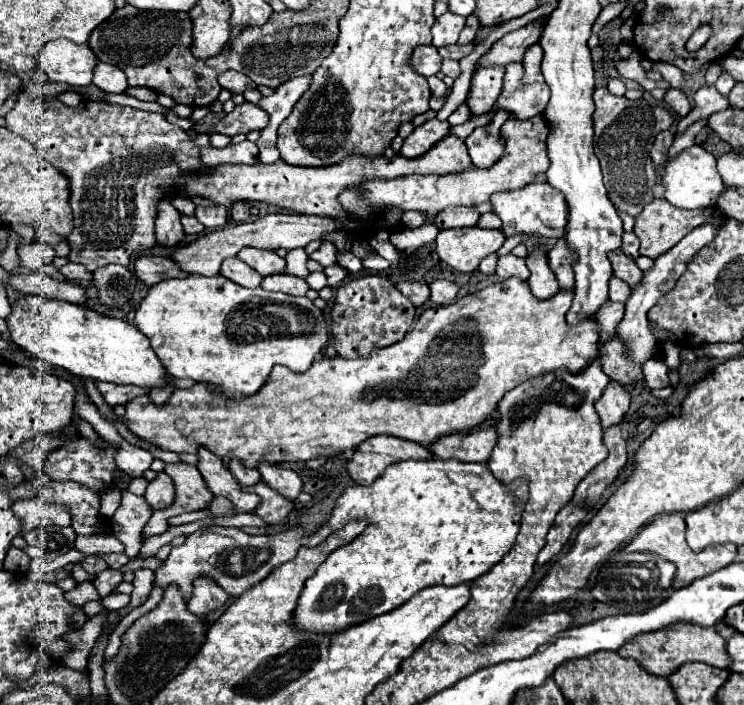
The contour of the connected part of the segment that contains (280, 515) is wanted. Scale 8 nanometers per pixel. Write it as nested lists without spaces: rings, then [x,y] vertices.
[[[259,482],[259,484],[253,484],[253,486],[247,486],[243,488],[245,492],[253,492],[253,494],[259,494],[261,496],[261,506],[255,510],[257,516],[261,516],[265,522],[269,524],[279,524],[287,518],[287,514],[293,510],[295,502],[281,496],[279,492],[273,492],[273,488],[269,488],[269,484],[265,482]]]

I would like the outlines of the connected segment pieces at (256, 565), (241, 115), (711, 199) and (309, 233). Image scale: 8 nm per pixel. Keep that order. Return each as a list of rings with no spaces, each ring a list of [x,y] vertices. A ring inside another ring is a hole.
[[[223,526],[201,528],[191,536],[187,536],[183,546],[171,550],[163,568],[155,572],[155,584],[161,588],[177,584],[185,592],[185,598],[189,600],[193,592],[193,580],[201,574],[209,574],[221,588],[225,588],[227,594],[239,596],[253,584],[261,582],[273,568],[293,560],[303,544],[303,538],[305,536],[301,528],[265,536],[251,536],[239,528],[223,528]]]
[[[239,104],[233,108],[233,112],[225,114],[217,124],[193,124],[193,130],[199,134],[225,134],[225,136],[235,136],[235,134],[249,134],[253,130],[263,130],[269,124],[269,114],[261,110],[255,104]]]
[[[695,144],[691,148],[685,148],[679,152],[673,160],[667,162],[661,184],[665,186],[665,200],[671,202],[677,208],[711,208],[717,204],[717,196],[725,188],[717,168],[715,168],[715,156],[709,154],[703,146]]]
[[[277,212],[277,214],[267,214],[255,222],[249,224],[237,224],[233,228],[221,228],[213,230],[209,234],[199,236],[199,240],[177,246],[173,260],[191,274],[203,274],[203,276],[215,276],[219,274],[219,266],[225,258],[237,256],[241,248],[261,248],[261,250],[293,250],[293,248],[305,248],[311,240],[321,238],[327,232],[335,232],[335,222],[331,218],[321,218],[321,216],[303,216],[295,212]]]

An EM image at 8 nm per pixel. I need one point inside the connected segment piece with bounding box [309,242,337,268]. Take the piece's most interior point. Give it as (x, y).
(325, 255)

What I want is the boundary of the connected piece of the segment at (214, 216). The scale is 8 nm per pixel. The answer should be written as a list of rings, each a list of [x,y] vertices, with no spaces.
[[[197,206],[195,208],[195,218],[205,226],[205,228],[221,228],[227,222],[229,208],[227,206]]]

